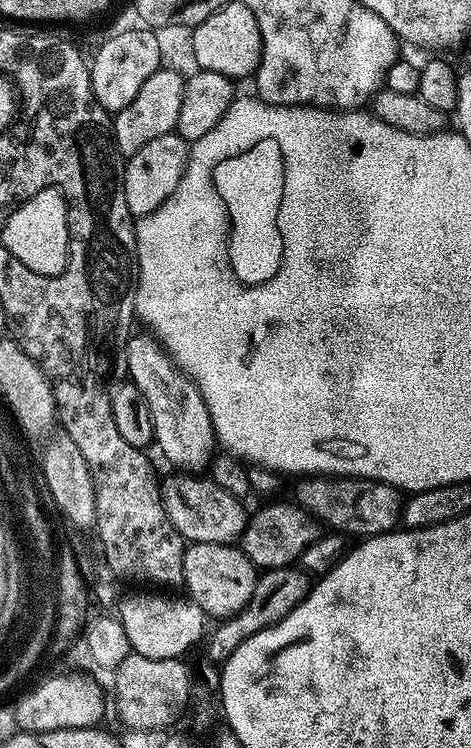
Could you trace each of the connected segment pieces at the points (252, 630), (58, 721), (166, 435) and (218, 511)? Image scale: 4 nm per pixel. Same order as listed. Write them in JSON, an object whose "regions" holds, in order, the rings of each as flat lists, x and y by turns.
{"regions":[[[292,566,267,569,257,579,254,594,250,594,250,600,233,616,221,619,217,623,220,625,213,632,211,629,207,633,206,643,208,642,209,658,217,660,217,662,227,660,230,654,234,654,234,650,238,646,242,646,242,642,246,642,246,638,258,634,258,630,266,630,271,624,276,624,282,618,286,618,286,614,290,614,290,610,294,610,294,606,298,606,308,597,309,587,309,575,302,570]],[[52,676,32,688,16,704,12,716,16,719,15,727,21,732,49,732,50,730,66,730,67,728,90,728,99,725,104,716,104,700,100,688,92,680,82,680,78,676]],[[137,331,128,338,126,376,134,386,138,386,138,390,142,390,142,398,146,398,155,447,160,447,161,454,170,463,180,464,176,466,183,466,188,470,207,469,212,453,218,446,210,410,192,378,176,364,164,344,151,331,145,331]],[[180,470,177,476,168,476,159,481,160,501,168,515,168,520,176,528,178,535,193,544,232,544,243,535,249,513,244,512,241,497,222,490,210,478,200,474,189,474]]]}

